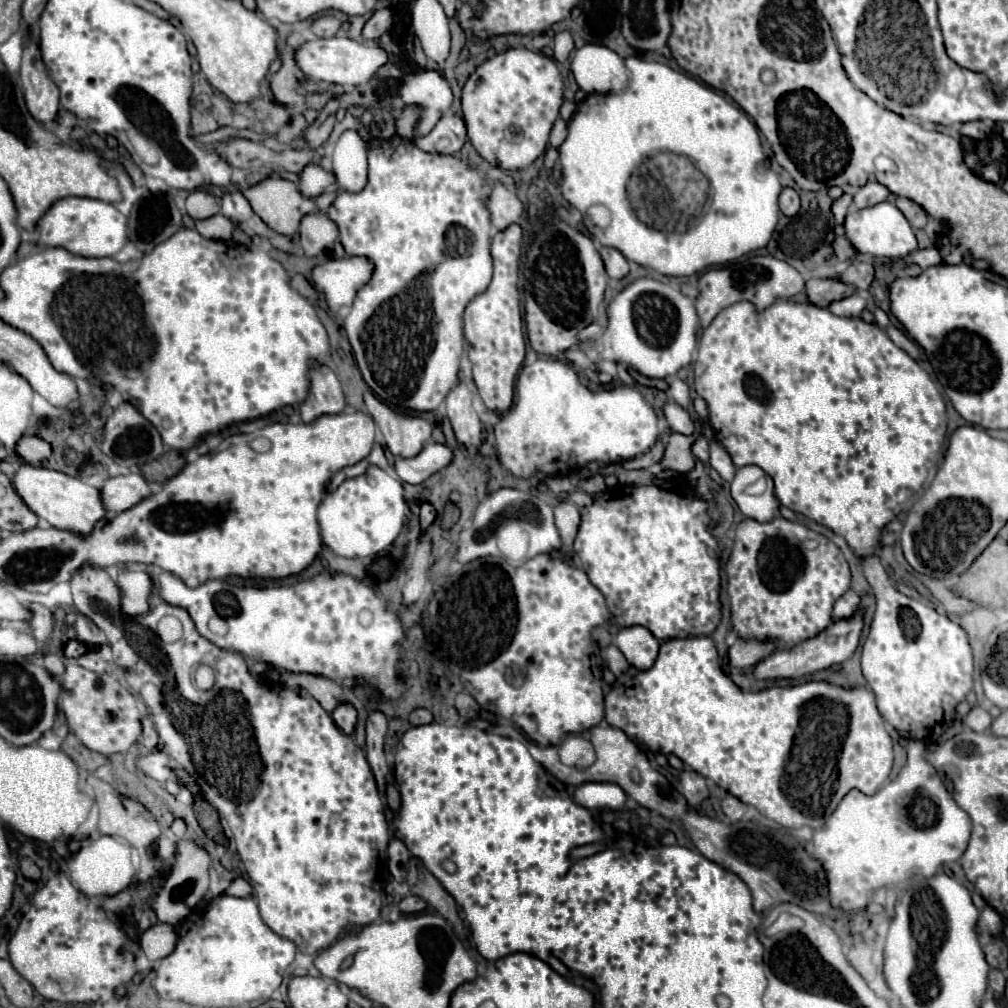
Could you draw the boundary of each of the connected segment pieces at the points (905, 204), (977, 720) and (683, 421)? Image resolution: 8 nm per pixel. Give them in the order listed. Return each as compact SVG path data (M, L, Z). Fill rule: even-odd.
M897 197L895 205L905 215L905 219L911 223L913 229L923 229L927 225L929 215L925 213L925 209L921 205L917 205L917 203L913 203L911 199L905 199L905 197Z
M973 707L969 711L969 715L963 719L965 727L969 727L973 731L987 731L991 727L991 721L993 721L991 715L985 709L981 709L981 707Z
M669 401L663 407L663 415L665 415L665 419L667 419L667 423L669 423L669 427L673 431L683 433L683 435L693 435L695 425L693 425L693 419L689 417L689 411L687 409L683 409L681 405Z

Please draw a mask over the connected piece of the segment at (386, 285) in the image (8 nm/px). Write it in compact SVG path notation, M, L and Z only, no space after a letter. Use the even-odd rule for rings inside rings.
M385 139L381 143L371 143L367 147L367 161L369 161L369 181L363 191L359 193L349 193L349 191L339 191L335 201L331 203L327 215L331 221L337 223L339 235L341 235L341 245L349 257L367 257L369 263L373 265L373 275L371 279L357 291L357 297L351 305L351 313L343 321L343 329L347 333L347 339L353 347L353 355L357 359L357 365L363 373L365 383L371 387L371 391L383 399L391 407L399 409L415 409L415 411L433 411L441 405L445 395L449 393L451 387L457 383L457 371L459 371L459 359L465 349L465 335L463 335L463 311L465 307L481 295L489 287L489 279L493 275L493 257L491 257L491 215L487 209L487 199L491 181L485 179L485 175L479 169L473 169L467 159L461 159L457 155L441 155L441 153L427 153L421 151L415 141L411 139Z

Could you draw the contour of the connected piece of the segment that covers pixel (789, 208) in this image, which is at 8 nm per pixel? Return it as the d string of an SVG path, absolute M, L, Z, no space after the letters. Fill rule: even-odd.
M789 187L783 189L783 193L781 193L781 211L789 217L799 211L799 195Z

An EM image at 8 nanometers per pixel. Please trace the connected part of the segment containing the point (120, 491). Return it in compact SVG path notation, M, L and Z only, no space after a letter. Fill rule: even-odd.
M141 473L111 477L101 489L101 499L109 515L119 515L147 497L151 497L151 489Z

